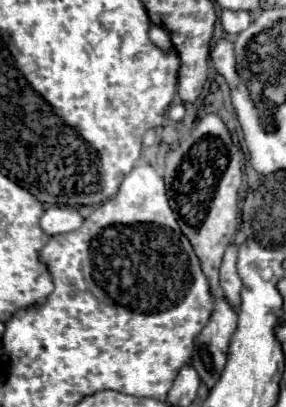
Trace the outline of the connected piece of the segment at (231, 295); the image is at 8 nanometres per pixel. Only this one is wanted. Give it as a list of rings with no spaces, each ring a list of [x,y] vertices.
[[[228,246],[222,258],[222,266],[220,266],[220,288],[224,290],[222,296],[228,298],[228,302],[232,302],[232,306],[240,306],[240,290],[242,290],[242,280],[236,272],[236,256],[238,256],[238,248],[236,246]]]

